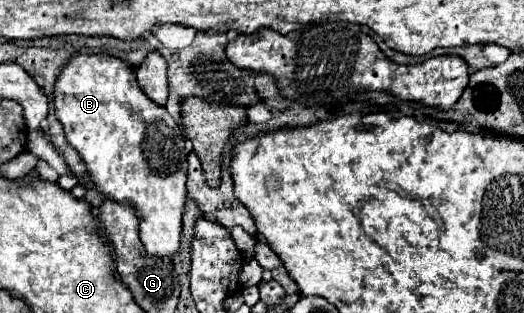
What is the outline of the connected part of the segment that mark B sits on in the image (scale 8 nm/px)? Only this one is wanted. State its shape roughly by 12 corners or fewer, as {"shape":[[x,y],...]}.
{"shape":[[107,54],[71,58],[55,116],[95,188],[179,250],[187,150]]}

